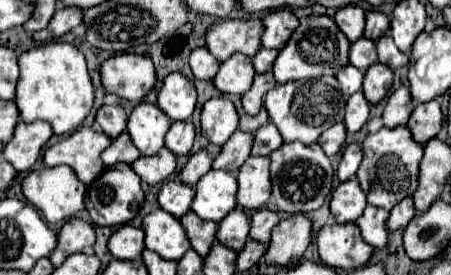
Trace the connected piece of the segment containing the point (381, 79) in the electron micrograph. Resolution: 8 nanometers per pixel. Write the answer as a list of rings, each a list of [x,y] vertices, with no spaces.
[[[375,62],[367,68],[363,78],[363,94],[369,102],[379,102],[393,84],[393,72],[389,66]]]

